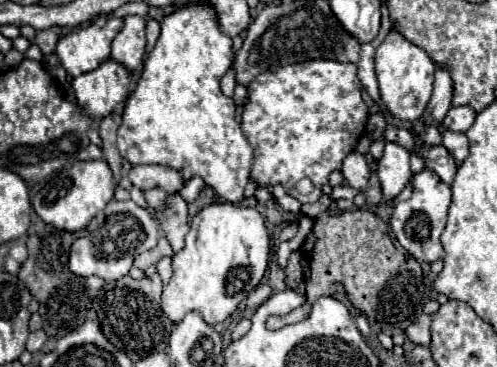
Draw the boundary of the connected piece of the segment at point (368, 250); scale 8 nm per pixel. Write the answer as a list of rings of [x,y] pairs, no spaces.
[[[351,210],[341,214],[321,214],[315,220],[313,232],[301,246],[307,302],[285,316],[270,316],[266,326],[277,330],[288,324],[304,320],[309,315],[312,303],[321,296],[333,296],[345,292],[349,302],[367,318],[377,322],[403,322],[417,318],[423,313],[427,298],[434,295],[433,289],[424,283],[424,274],[419,262],[409,254],[395,248],[389,238],[389,226],[369,210]]]

